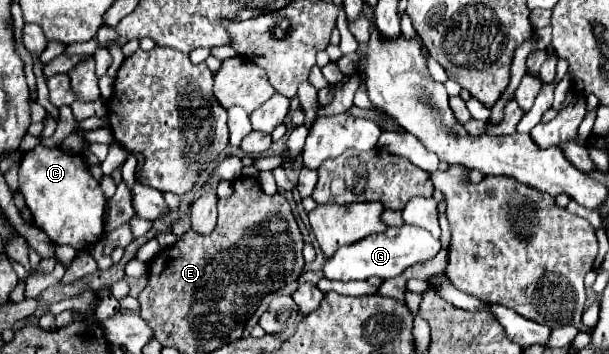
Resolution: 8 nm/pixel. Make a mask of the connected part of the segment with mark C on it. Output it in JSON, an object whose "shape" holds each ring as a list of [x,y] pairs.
{"shape":[[[36,145],[32,151],[26,151],[20,161],[18,169],[18,189],[26,199],[26,205],[32,211],[32,221],[36,227],[40,227],[52,243],[56,245],[72,245],[74,249],[82,251],[88,249],[92,243],[96,243],[102,233],[104,233],[104,211],[106,211],[106,201],[102,195],[102,189],[98,181],[90,175],[88,163],[82,155],[70,155],[64,153],[60,147],[44,147]]]}

